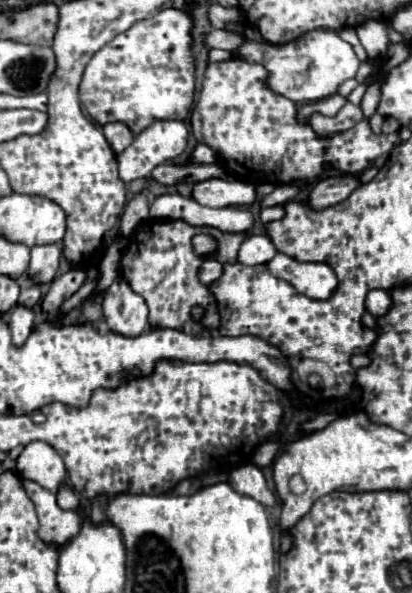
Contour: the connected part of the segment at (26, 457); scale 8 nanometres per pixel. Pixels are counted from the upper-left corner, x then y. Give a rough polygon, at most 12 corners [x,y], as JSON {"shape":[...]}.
{"shape":[[31,442],[17,472],[51,492],[67,476],[61,456],[45,442]]}

